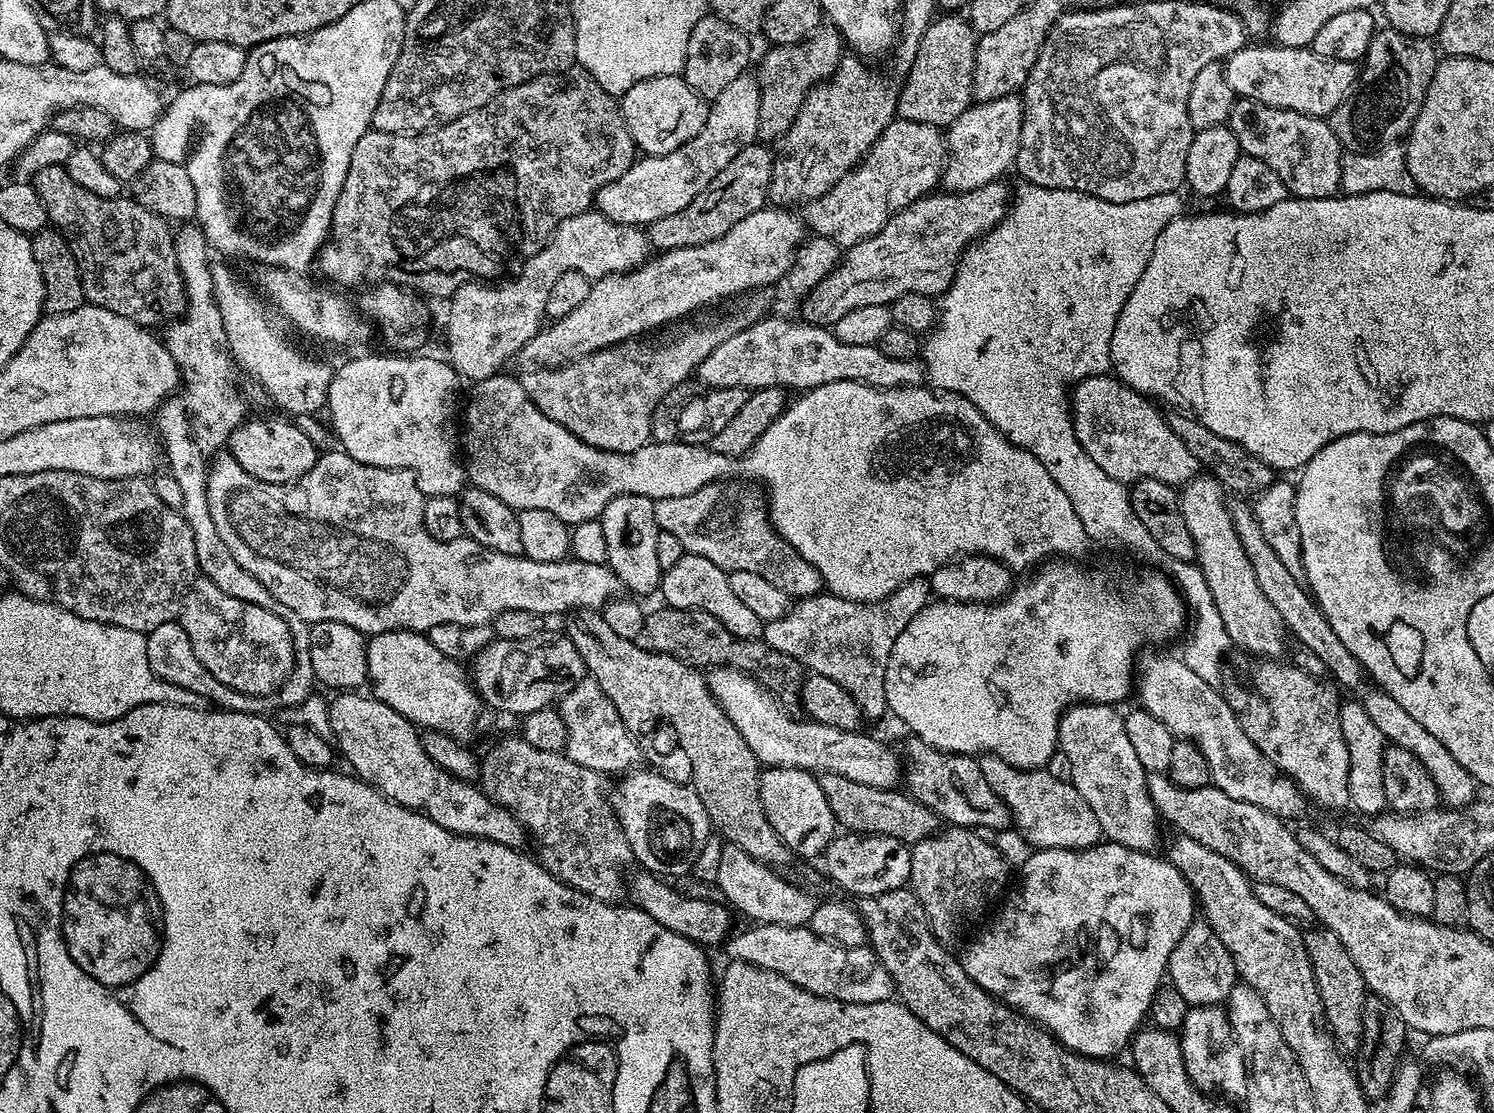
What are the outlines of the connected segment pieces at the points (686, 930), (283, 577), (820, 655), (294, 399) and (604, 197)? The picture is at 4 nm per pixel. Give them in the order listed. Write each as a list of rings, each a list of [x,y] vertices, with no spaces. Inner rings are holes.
[[[640,870],[637,873],[637,876],[633,880],[631,877],[630,880],[630,900],[632,896],[631,903],[635,907],[650,914],[650,918],[666,926],[666,930],[674,930],[674,934],[689,936],[695,944],[709,946],[708,944],[725,943],[730,932],[728,927],[732,924],[733,913],[723,903],[720,905],[712,900],[699,900],[696,896],[683,896],[678,889],[671,888],[668,885],[671,883],[665,882],[659,875],[647,870]]]
[[[343,450],[330,451],[325,451],[325,456],[324,453],[317,455],[314,466],[295,484],[262,482],[258,478],[246,474],[246,470],[242,470],[242,466],[238,466],[238,462],[230,454],[217,455],[211,461],[208,470],[210,518],[214,518],[214,530],[218,530],[222,542],[226,542],[226,550],[230,550],[230,554],[234,554],[234,562],[238,562],[238,566],[242,566],[242,570],[250,570],[250,574],[254,574],[254,578],[258,578],[258,582],[262,582],[262,586],[266,586],[266,590],[270,590],[270,594],[274,594],[274,598],[278,598],[278,602],[282,602],[282,606],[290,606],[290,610],[294,610],[294,614],[298,614],[298,618],[308,621],[309,625],[327,620],[346,622],[346,626],[354,626],[354,630],[364,633],[368,638],[383,632],[393,632],[399,628],[407,632],[426,634],[434,626],[442,626],[443,624],[460,624],[464,628],[475,624],[491,625],[496,616],[506,610],[526,610],[533,612],[538,617],[547,618],[547,616],[554,615],[555,612],[565,611],[564,613],[567,613],[569,610],[577,608],[599,609],[613,595],[611,593],[612,587],[617,587],[618,581],[607,563],[582,562],[575,558],[538,562],[537,560],[529,560],[523,554],[509,554],[496,552],[492,548],[483,548],[476,540],[467,538],[450,542],[435,540],[424,525],[426,498],[416,484],[414,473],[408,472],[404,468],[370,466],[350,458],[350,454],[346,454]]]
[[[917,578],[898,586],[884,600],[861,602],[841,596],[823,594],[808,596],[791,605],[782,618],[765,623],[763,643],[780,652],[797,665],[808,667],[809,673],[829,676],[854,698],[865,717],[885,715],[886,662],[894,642],[902,630],[930,602],[930,584]]]
[[[219,254],[209,255],[208,265],[210,266],[210,282],[214,282],[214,298],[215,302],[218,303],[218,308],[221,311],[222,315],[222,326],[223,329],[226,330],[226,338],[228,342],[229,352],[232,353],[232,357],[235,360],[235,363],[244,371],[244,369],[252,374],[265,388],[268,392],[269,396],[286,412],[287,415],[298,417],[300,415],[317,415],[319,413],[318,410],[323,411],[328,401],[328,392],[329,392],[329,384],[332,381],[333,367],[328,366],[324,362],[320,362],[318,360],[314,360],[303,354],[302,351],[298,350],[274,325],[271,324],[270,321],[267,320],[266,316],[268,314],[265,306],[246,288],[244,288],[244,284],[242,281],[236,277],[236,272],[231,268],[229,261],[225,259],[225,257]]]
[[[745,74],[734,78],[722,94],[711,101],[708,117],[702,130],[690,142],[678,146],[678,150],[670,150],[670,154],[661,156],[641,155],[614,182],[602,186],[594,201],[595,211],[602,213],[619,224],[635,224],[647,226],[658,218],[666,218],[666,214],[678,214],[734,158],[757,139],[760,131],[760,89],[751,75]]]

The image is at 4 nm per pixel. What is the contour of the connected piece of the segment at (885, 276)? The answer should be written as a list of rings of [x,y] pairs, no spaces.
[[[993,182],[965,192],[944,190],[941,193],[941,196],[929,194],[915,200],[910,206],[894,214],[890,222],[882,226],[882,230],[847,249],[839,257],[835,268],[832,268],[813,289],[809,290],[807,296],[803,297],[803,319],[810,324],[831,326],[838,322],[838,318],[850,314],[850,310],[858,310],[862,306],[891,305],[892,301],[911,292],[929,298],[943,296],[944,291],[952,284],[956,265],[964,255],[964,249],[986,235],[1008,211],[1010,188],[1007,188],[1004,182]]]

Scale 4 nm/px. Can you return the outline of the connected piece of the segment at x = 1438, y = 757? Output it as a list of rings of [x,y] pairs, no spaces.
[[[1377,688],[1370,691],[1362,698],[1364,709],[1370,716],[1370,720],[1378,727],[1385,739],[1395,747],[1410,750],[1412,754],[1423,764],[1423,768],[1430,774],[1436,784],[1439,799],[1453,809],[1461,809],[1471,805],[1477,797],[1478,785],[1471,774],[1461,766],[1458,761],[1434,734],[1428,730],[1417,719],[1407,714],[1404,705],[1395,695]]]

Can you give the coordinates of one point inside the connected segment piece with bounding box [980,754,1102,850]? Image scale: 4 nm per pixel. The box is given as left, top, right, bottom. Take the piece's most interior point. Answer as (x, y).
(1050, 813)

